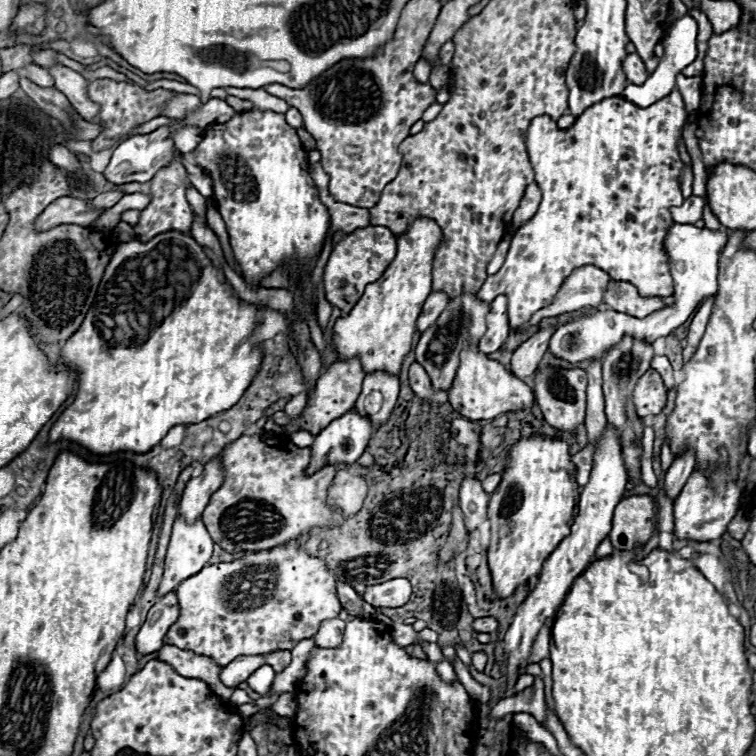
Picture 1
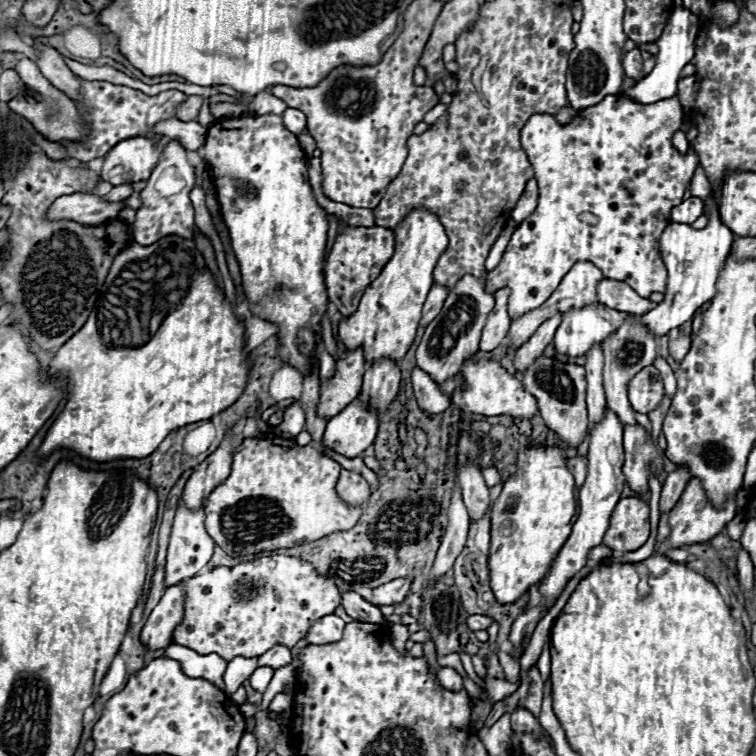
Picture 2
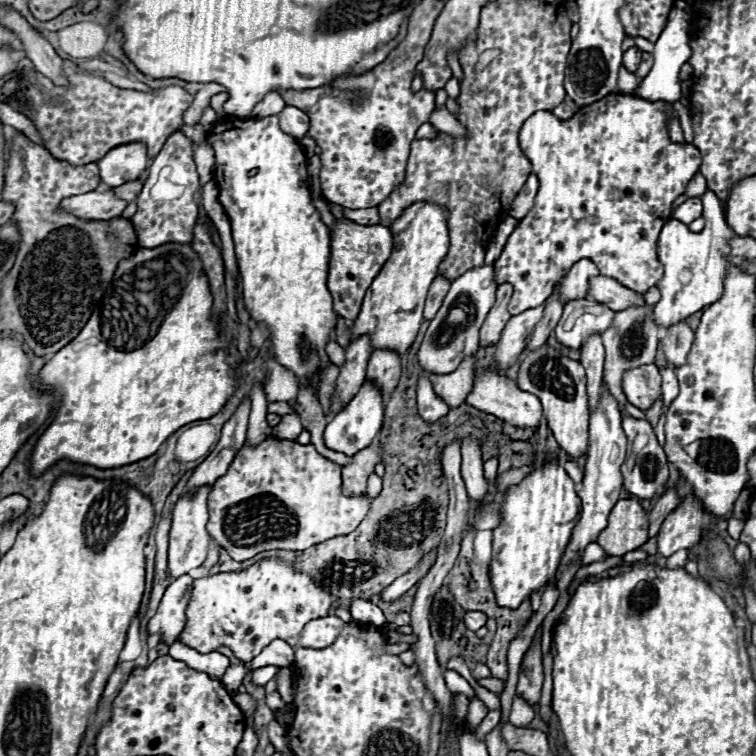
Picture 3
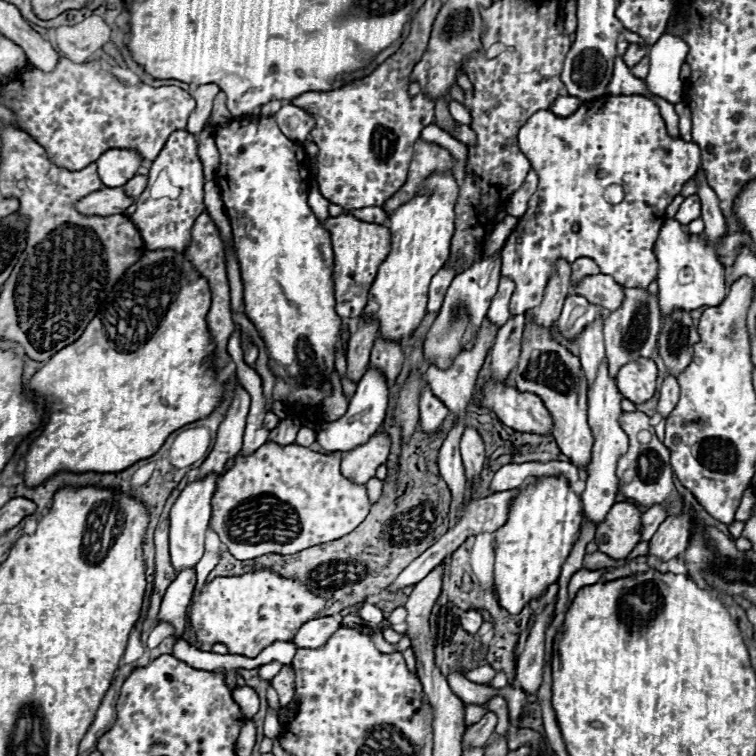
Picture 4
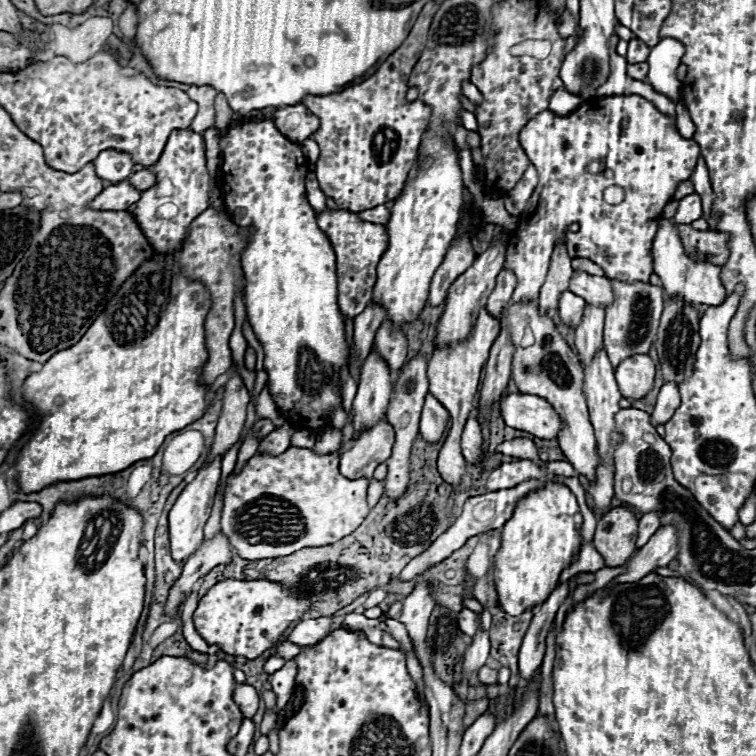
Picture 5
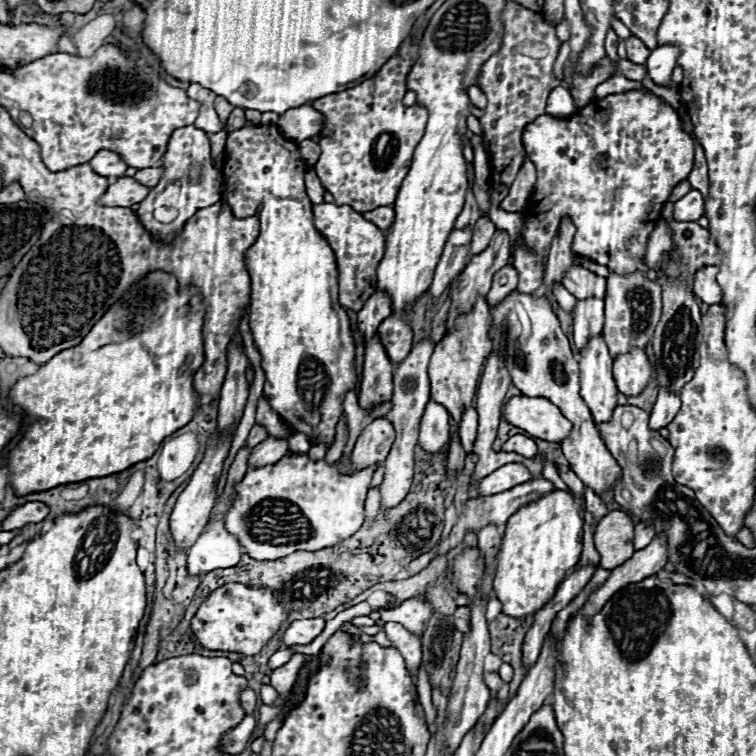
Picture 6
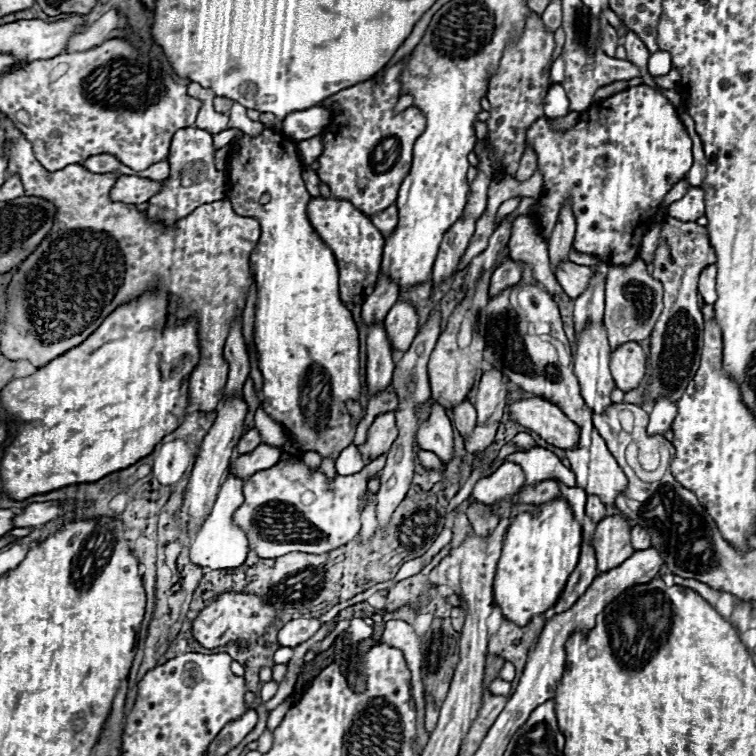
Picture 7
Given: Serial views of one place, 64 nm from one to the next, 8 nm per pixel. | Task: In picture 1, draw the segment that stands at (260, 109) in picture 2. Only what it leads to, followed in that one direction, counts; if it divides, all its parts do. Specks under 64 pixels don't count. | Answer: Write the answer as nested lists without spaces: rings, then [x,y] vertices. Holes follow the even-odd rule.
[[[226,88],[228,94],[232,96],[238,96],[238,98],[244,98],[244,100],[252,100],[254,106],[258,110],[274,110],[274,112],[286,112],[290,106],[282,100],[282,98],[276,98],[272,94],[268,94],[264,88],[260,90],[240,90],[240,88]]]

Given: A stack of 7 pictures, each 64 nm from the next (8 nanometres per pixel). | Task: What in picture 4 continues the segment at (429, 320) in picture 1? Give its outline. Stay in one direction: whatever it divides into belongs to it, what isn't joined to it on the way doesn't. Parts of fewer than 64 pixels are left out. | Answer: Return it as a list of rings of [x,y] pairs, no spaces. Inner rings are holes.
[[[442,268],[430,282],[430,292],[428,292],[428,314],[434,314],[440,310],[442,306],[442,300],[444,300],[444,294],[452,282],[452,278],[456,276],[456,272],[452,268]]]

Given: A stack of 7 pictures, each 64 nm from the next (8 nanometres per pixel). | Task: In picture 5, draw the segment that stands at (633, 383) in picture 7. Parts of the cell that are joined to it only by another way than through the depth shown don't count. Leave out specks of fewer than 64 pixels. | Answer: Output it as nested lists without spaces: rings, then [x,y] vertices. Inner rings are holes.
[[[636,354],[636,358],[626,358],[616,368],[616,380],[624,398],[640,400],[654,388],[656,366],[650,356]]]

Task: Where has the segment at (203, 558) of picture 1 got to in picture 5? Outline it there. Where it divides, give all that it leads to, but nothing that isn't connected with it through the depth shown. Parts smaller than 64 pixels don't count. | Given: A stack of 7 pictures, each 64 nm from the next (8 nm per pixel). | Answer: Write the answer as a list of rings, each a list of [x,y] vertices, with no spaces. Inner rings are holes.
[[[216,458],[216,462],[210,462],[198,472],[198,476],[180,492],[178,500],[170,510],[170,548],[172,548],[172,558],[180,564],[188,562],[188,558],[192,558],[194,552],[202,546],[204,526],[210,518],[210,510],[218,490],[218,480],[220,480],[220,458]]]

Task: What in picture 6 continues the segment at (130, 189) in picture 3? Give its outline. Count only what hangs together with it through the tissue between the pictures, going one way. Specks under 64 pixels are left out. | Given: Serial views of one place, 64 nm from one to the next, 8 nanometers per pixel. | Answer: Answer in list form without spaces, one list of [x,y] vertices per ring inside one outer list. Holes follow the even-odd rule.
[[[156,166],[156,168],[142,168],[142,170],[138,170],[138,172],[134,174],[134,178],[136,178],[140,184],[152,188],[152,186],[156,186],[156,182],[160,180],[160,174],[162,174],[162,170],[160,170],[158,166]]]

